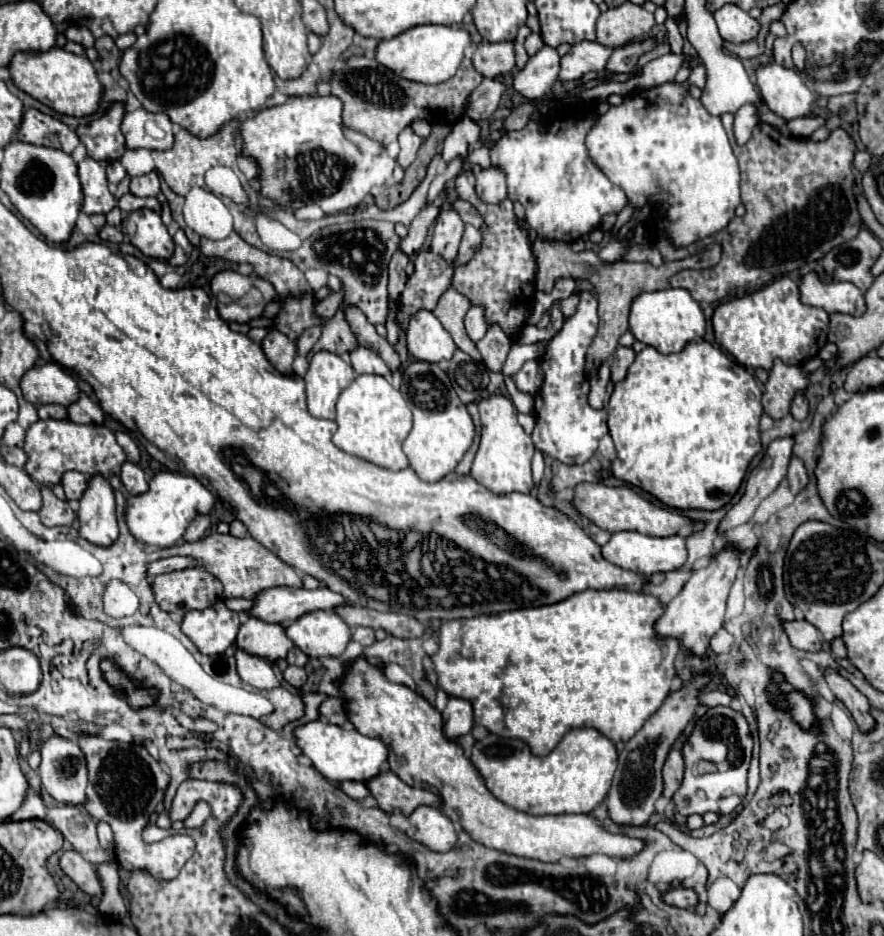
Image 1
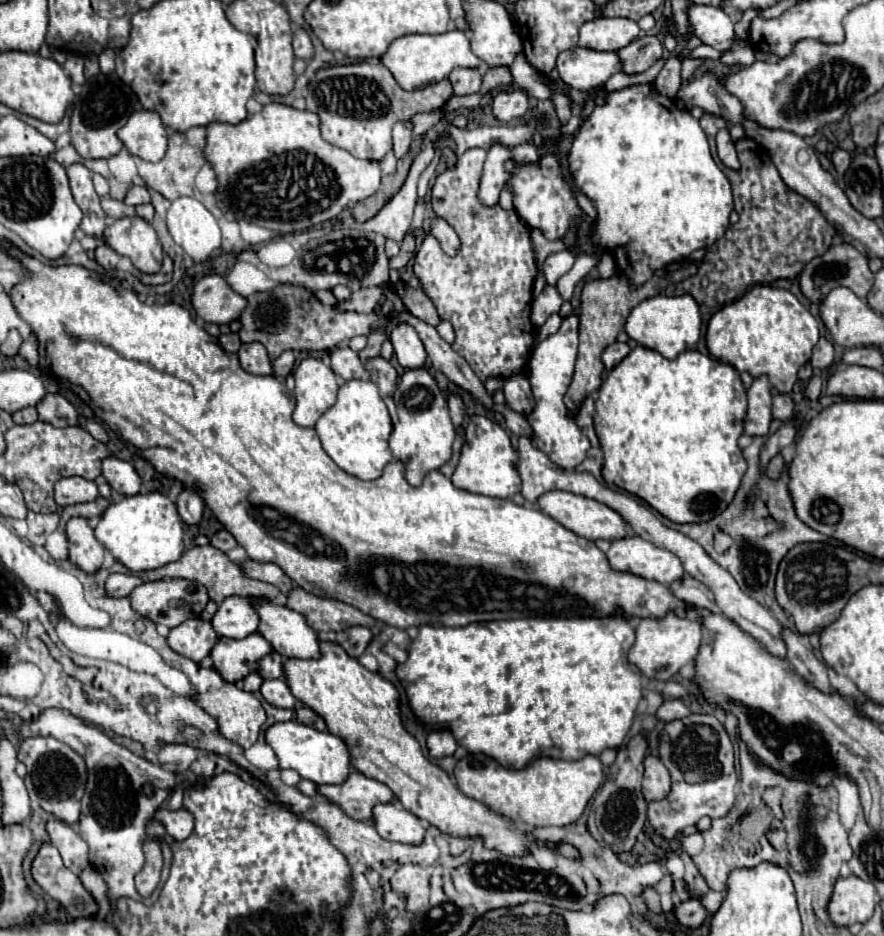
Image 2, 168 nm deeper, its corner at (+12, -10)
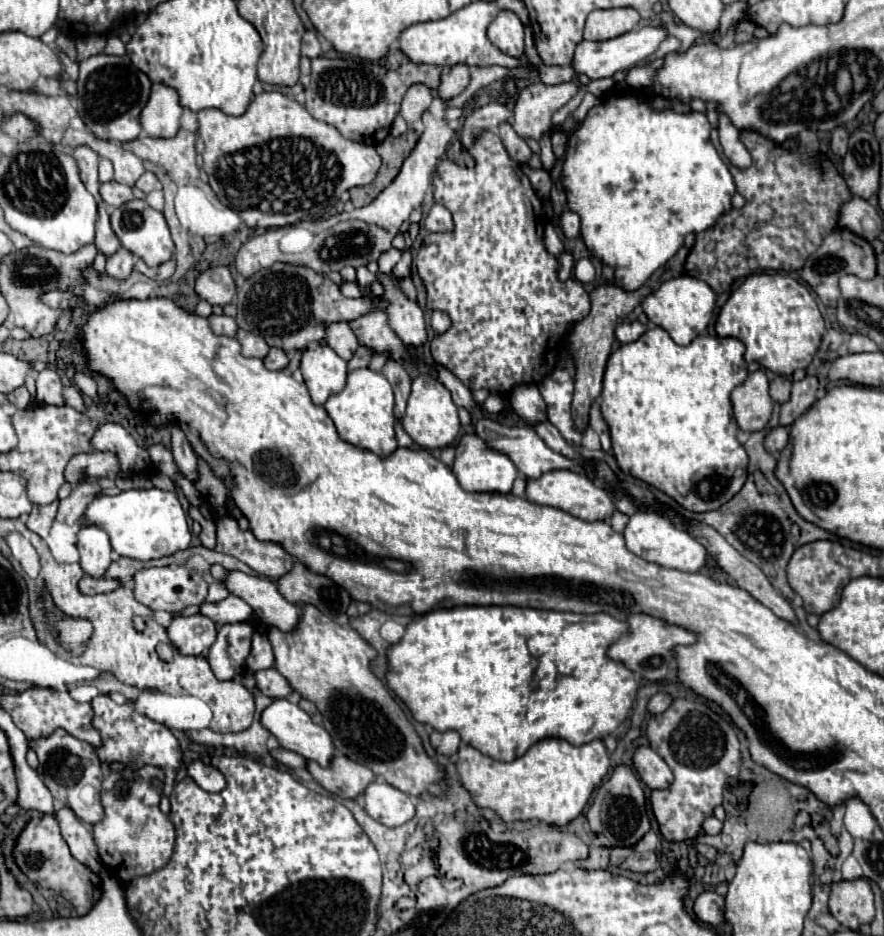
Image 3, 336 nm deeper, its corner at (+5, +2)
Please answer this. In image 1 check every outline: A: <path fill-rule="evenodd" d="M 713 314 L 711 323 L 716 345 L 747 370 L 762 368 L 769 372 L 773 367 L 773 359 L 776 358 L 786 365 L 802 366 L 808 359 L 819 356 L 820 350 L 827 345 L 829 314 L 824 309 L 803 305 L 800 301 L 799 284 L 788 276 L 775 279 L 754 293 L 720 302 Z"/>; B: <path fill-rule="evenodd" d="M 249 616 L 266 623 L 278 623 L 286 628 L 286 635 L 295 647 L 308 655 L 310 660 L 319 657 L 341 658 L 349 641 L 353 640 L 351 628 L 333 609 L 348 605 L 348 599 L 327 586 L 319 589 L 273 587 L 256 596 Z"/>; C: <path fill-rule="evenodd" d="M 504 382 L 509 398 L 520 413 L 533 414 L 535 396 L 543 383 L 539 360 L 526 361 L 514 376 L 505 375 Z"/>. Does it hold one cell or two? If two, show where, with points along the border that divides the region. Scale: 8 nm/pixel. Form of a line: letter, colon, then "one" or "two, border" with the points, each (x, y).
A: one
B: two, border (332, 611), (320, 609), (306, 612), (284, 627)
C: two, border (513, 376), (512, 380), (520, 390), (534, 396)

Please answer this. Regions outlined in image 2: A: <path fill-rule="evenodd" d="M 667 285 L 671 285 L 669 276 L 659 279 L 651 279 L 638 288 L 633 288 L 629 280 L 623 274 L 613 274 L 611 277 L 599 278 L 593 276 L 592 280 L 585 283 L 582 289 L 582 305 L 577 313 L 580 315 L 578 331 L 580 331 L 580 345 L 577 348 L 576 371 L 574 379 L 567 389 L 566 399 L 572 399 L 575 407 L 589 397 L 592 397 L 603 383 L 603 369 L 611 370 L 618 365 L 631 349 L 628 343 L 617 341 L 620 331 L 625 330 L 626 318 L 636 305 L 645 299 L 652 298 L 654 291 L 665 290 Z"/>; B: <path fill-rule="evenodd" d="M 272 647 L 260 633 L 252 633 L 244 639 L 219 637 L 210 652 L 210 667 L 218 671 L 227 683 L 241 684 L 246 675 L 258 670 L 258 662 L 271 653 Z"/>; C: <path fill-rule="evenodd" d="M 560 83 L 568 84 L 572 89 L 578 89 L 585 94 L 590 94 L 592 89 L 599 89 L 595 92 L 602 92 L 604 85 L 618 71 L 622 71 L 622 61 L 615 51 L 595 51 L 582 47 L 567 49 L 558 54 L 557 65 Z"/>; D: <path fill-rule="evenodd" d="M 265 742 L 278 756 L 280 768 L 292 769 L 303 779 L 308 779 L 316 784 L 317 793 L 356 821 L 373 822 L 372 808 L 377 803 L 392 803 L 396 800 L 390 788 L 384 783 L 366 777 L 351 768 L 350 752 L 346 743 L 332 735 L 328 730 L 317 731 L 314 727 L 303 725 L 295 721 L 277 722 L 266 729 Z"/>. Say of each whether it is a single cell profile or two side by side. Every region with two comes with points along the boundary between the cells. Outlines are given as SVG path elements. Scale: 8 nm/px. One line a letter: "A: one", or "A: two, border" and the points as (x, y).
A: two, border (616, 340), (601, 354), (600, 358), (605, 367)
B: one
C: one
D: two, border (352, 769), (339, 783), (325, 783), (317, 786)

